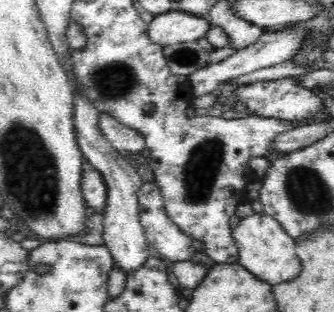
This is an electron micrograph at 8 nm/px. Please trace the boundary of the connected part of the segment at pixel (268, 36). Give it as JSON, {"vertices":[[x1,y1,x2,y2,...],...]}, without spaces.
{"vertices":[[299,26,298,28,288,28,288,30,278,30,278,32,265,32,260,36,258,42,254,42,254,44,242,48,242,50,237,50,234,54,220,62,199,68,194,74,188,76,188,85,191,85,192,92,196,97,202,96,202,94,210,94,232,78,238,78,238,76,254,72,255,70,287,61,304,46,306,38,308,38,306,29,299,28]]}

